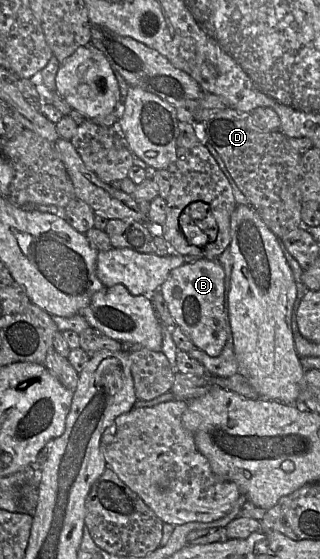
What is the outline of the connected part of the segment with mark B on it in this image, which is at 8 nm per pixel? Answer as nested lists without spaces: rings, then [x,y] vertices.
[[[199,258],[170,271],[159,288],[175,325],[192,341],[195,348],[211,357],[220,355],[227,341],[224,311],[225,270],[218,260]]]

